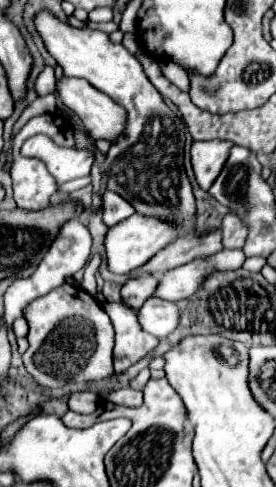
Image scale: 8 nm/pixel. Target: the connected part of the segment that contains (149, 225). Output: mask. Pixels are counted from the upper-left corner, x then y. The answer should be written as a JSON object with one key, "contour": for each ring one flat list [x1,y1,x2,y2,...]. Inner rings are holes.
{"contour":[[129,216,121,220,119,224,111,226,105,234,105,258,107,258,107,268,113,274,129,274,131,270,143,266,153,254,157,254,161,248,165,248,173,238,181,234,177,228,169,228,169,224,161,224,161,220,153,220,149,216]]}

